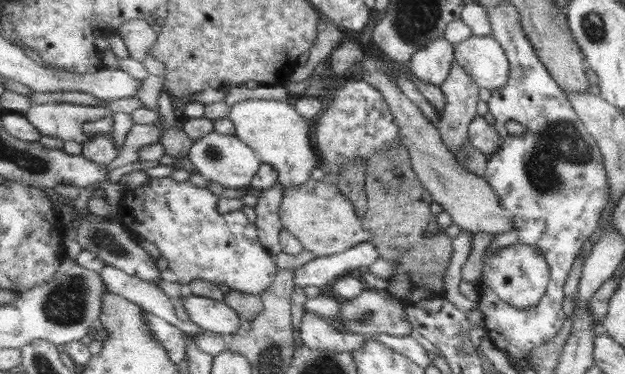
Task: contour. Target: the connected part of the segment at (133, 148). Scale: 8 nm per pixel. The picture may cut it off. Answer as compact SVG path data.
M134 124L125 137L125 148L121 150L117 162L123 164L131 164L137 162L139 158L139 150L150 144L161 142L162 132L159 127L154 124Z

